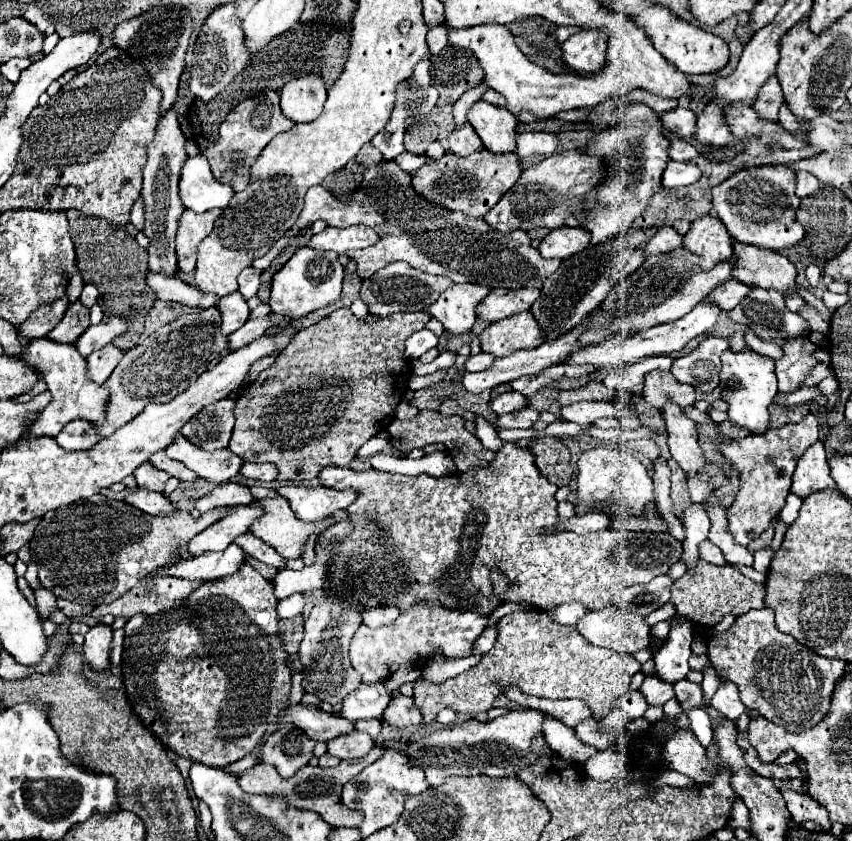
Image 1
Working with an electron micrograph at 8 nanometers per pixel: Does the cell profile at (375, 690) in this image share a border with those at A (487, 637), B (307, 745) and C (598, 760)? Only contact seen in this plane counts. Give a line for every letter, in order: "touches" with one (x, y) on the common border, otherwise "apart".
A: apart
B: apart
C: apart

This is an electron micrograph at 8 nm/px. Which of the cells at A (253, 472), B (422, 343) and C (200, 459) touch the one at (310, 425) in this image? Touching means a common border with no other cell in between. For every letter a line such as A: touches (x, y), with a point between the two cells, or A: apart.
A: touches (265, 462)
B: touches (406, 340)
C: touches (236, 454)

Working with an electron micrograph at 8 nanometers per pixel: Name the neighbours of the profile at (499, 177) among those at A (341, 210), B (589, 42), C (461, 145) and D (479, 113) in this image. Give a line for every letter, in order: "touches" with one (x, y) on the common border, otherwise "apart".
A: touches (439, 204)
B: apart
C: touches (468, 155)
D: touches (498, 153)

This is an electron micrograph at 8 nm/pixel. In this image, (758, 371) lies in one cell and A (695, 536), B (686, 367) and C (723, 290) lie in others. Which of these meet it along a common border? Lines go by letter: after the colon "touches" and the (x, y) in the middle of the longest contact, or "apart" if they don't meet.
A: apart
B: touches (720, 367)
C: apart

